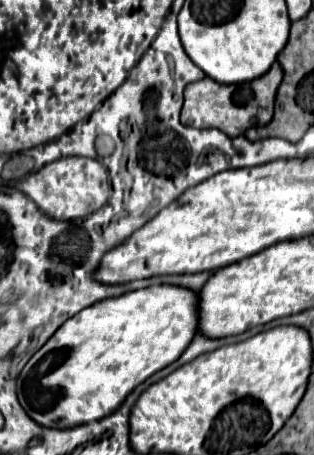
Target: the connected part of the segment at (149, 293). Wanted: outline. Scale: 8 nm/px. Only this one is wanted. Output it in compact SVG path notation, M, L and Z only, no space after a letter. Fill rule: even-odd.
M150 286L118 298L102 300L66 320L56 334L28 360L16 380L24 412L46 428L74 428L114 412L122 400L148 376L172 364L198 334L198 294L180 286Z

